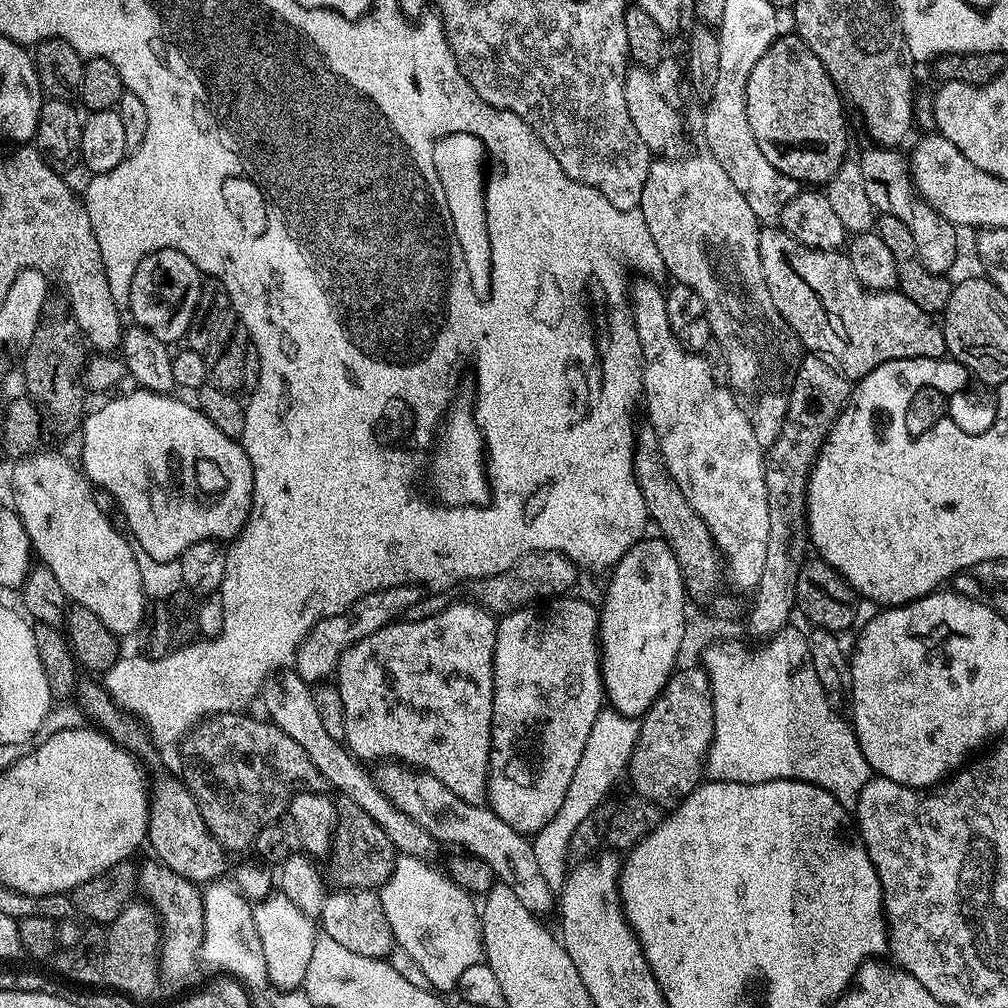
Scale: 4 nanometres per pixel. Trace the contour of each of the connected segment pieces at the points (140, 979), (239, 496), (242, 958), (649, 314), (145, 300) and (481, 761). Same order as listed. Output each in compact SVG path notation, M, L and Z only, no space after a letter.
M129 903L127 908L107 925L106 935L110 940L103 957L109 960L110 985L117 993L133 1000L144 1000L156 992L158 984L158 956L152 953L152 944L160 946L161 929L158 916L147 903Z
M137 387L135 391L128 392L125 396L118 397L117 400L108 400L101 408L96 408L93 412L91 409L83 417L82 433L84 432L84 437L80 440L80 452L84 456L92 456L92 468L96 471L95 487L97 489L105 488L116 499L116 504L120 507L125 522L128 523L127 531L130 533L131 539L138 545L139 551L150 554L150 558L154 558L158 562L179 558L194 542L203 540L231 542L235 540L252 512L252 467L250 458L244 453L243 443L239 439L222 434L222 430L218 430L218 426L214 426L214 422L210 422L210 418L206 418L199 407L193 406L191 403L189 403L190 405L183 404L182 401L175 400L175 395L148 392L142 387Z
M213 882L203 889L203 893L204 938L201 944L201 961L222 969L219 971L229 974L253 991L266 988L268 984L266 956L258 937L257 927L254 926L251 903L228 882L224 882L224 890L222 882Z
M640 278L640 281L635 281L634 287L630 292L630 303L632 305L632 324L634 325L634 334L638 338L638 342L640 343L640 353L644 356L644 394L642 397L643 407L648 407L648 420L647 423L656 431L656 437L658 438L658 442L660 443L660 449L662 450L662 454L666 458L666 466L670 470L670 474L674 478L674 482L678 482L678 486L682 490L682 494L686 494L686 502L690 502L690 506L695 510L699 516L703 518L706 522L706 526L710 530L710 534L714 539L716 539L716 544L720 548L723 559L726 561L726 572L732 575L732 580L737 584L740 588L748 588L747 590L755 589L756 583L758 582L758 578L762 578L762 570L766 567L766 538L770 538L770 506L768 505L768 495L766 494L766 478L764 477L764 457L766 455L765 449L761 448L760 443L758 442L758 438L754 438L754 430L750 430L750 422L746 418L746 414L742 414L742 410L738 406L738 402L732 397L731 391L727 387L719 385L717 382L714 382L713 375L710 370L710 366L707 364L705 357L703 355L697 354L695 352L690 352L688 349L684 348L678 342L678 338L674 334L674 330L670 330L670 318L666 314L666 302L664 301L666 292L662 287L656 288L657 281L652 278Z
M158 248L149 251L148 257L134 270L134 278L130 282L130 294L128 295L127 311L132 311L132 316L139 327L144 328L154 338L158 338L163 344L175 345L175 340L180 340L188 332L192 319L198 316L196 304L200 301L202 291L202 273L186 254L182 254L175 248Z
M448 602L441 613L422 621L404 621L401 618L395 623L382 626L382 630L374 630L366 638L354 642L339 653L334 684L340 690L342 707L345 711L345 738L343 743L349 752L361 762L399 762L411 766L421 772L428 772L442 786L454 790L458 798L470 804L480 804L488 791L488 759L492 749L492 703L494 702L494 642L496 641L497 617L479 603L454 604Z

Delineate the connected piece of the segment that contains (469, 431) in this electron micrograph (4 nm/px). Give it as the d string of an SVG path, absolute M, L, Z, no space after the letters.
M453 403L443 421L442 431L438 436L438 447L435 449L430 468L436 471L436 488L440 491L439 499L445 505L484 506L490 500L484 438L476 425L475 411L469 405L467 408L466 405L460 403Z

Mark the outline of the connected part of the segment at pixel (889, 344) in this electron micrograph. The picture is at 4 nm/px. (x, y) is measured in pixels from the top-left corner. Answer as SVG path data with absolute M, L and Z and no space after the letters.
M768 226L760 233L760 257L766 286L778 314L786 318L801 345L809 353L823 356L832 367L837 368L849 381L861 380L870 370L882 366L891 360L909 360L910 358L930 358L939 360L945 355L944 329L934 321L933 313L914 306L903 292L872 292L858 282L843 251L823 252L817 248L808 248L799 244L795 238L776 226Z

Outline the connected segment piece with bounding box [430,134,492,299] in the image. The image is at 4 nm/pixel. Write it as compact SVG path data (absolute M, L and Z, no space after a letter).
M456 134L444 136L435 144L430 154L430 166L436 172L442 200L454 228L455 243L460 250L461 263L467 268L468 284L480 299L487 299L492 291L492 247L489 242L485 212L486 149L474 135Z

